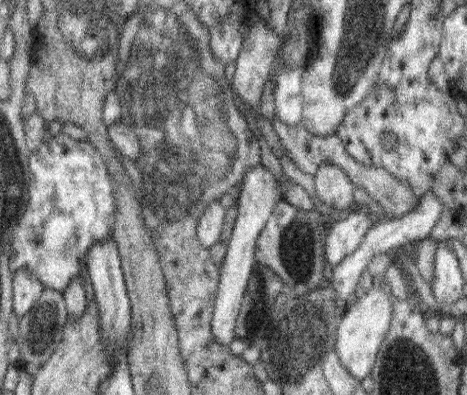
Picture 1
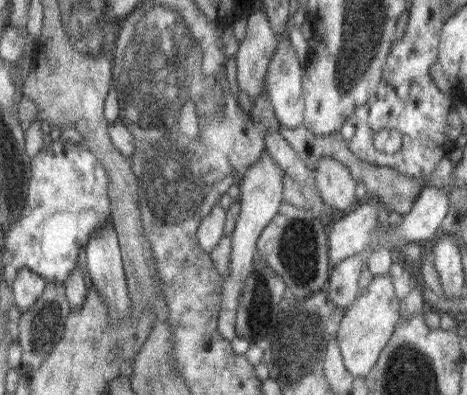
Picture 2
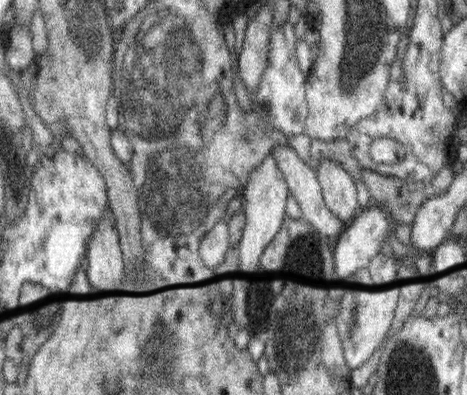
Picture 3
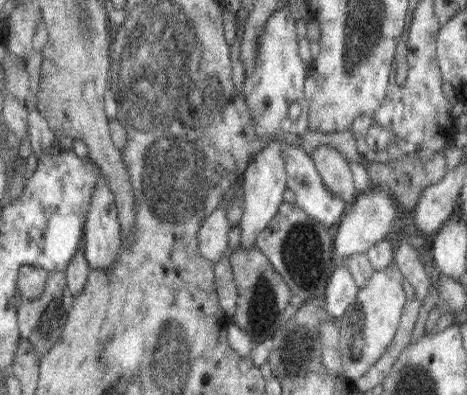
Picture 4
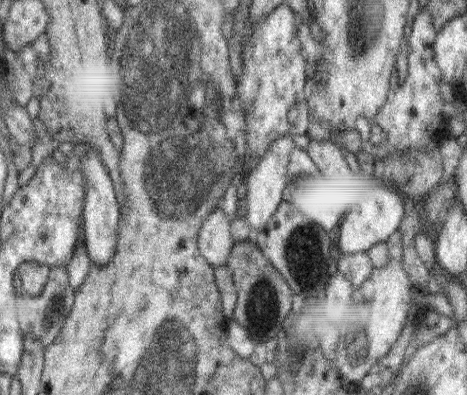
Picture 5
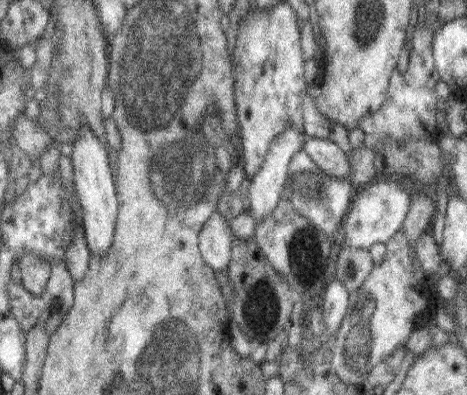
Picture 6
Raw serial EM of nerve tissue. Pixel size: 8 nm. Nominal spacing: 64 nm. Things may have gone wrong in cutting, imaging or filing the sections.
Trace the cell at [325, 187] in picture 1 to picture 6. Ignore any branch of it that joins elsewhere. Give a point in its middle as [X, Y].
[325, 153]

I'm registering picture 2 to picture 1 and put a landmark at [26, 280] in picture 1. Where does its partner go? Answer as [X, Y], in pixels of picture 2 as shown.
[26, 280]

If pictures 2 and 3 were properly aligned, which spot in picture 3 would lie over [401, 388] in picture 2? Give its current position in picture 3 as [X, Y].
[399, 379]

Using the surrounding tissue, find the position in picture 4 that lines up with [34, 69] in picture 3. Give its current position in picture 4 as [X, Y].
[33, 62]

